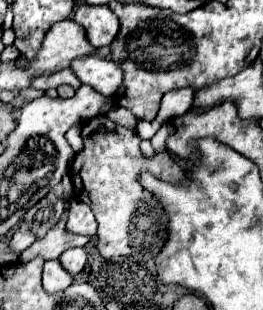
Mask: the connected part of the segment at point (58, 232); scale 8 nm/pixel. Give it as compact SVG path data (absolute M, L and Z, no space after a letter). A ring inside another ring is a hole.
M70 201L66 203L64 213L58 224L42 240L36 240L30 248L26 248L20 254L20 262L30 262L34 256L42 256L44 260L54 260L64 250L68 250L72 246L86 246L90 242L88 236L78 236L78 234L72 234L72 232L66 230L69 206Z

